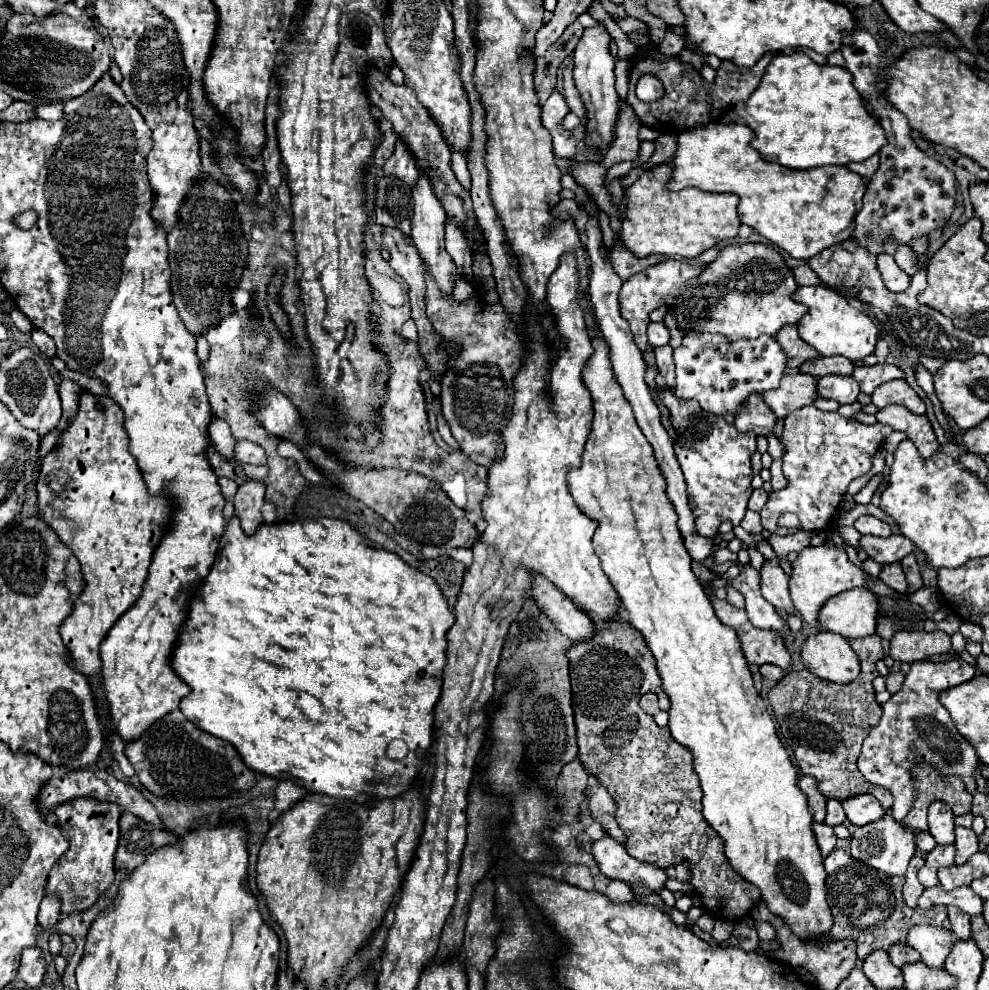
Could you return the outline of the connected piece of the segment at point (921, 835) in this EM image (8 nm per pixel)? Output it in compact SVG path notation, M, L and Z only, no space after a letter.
M916 832L916 846L920 852L930 852L936 846L936 840L930 836L930 832Z

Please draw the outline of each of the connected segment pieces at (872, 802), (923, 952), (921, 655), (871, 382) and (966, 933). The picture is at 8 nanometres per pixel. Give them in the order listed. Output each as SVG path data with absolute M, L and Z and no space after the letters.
M860 794L860 796L850 796L848 800L842 802L846 810L846 818L854 826L864 826L870 822L876 822L878 818L884 816L884 808L872 794Z
M928 924L912 926L906 940L906 944L912 946L920 954L920 960L930 968L942 968L952 942L954 942L952 932Z
M900 630L890 640L890 656L896 662L916 662L932 656L942 656L952 652L950 636L942 630L924 632L924 630Z
M874 364L874 366L858 366L854 368L852 378L860 384L860 390L864 394L872 394L876 386L896 380L896 378L904 378L904 372L894 366L894 364Z
M948 906L948 920L952 922L952 932L960 940L970 938L970 916L960 912L956 906Z

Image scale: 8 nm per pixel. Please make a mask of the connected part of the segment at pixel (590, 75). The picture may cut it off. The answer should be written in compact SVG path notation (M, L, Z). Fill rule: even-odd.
M600 24L596 28L586 28L574 50L574 84L586 108L586 138L584 144L596 150L604 150L614 140L614 124L618 118L618 94L614 90L614 58L608 50L610 34Z

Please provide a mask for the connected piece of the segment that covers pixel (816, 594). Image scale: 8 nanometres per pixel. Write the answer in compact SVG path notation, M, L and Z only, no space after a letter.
M820 544L820 546L808 546L804 548L798 558L792 562L792 574L790 574L790 598L794 602L794 608L800 612L802 620L808 622L810 626L814 628L820 628L818 626L818 612L822 608L822 604L844 592L844 590L852 590L852 588L868 588L880 596L894 596L898 600L908 600L906 594L896 594L894 590L890 590L886 584L882 584L880 580L872 580L868 578L862 568L854 566L844 548L842 546L836 546L836 544Z

